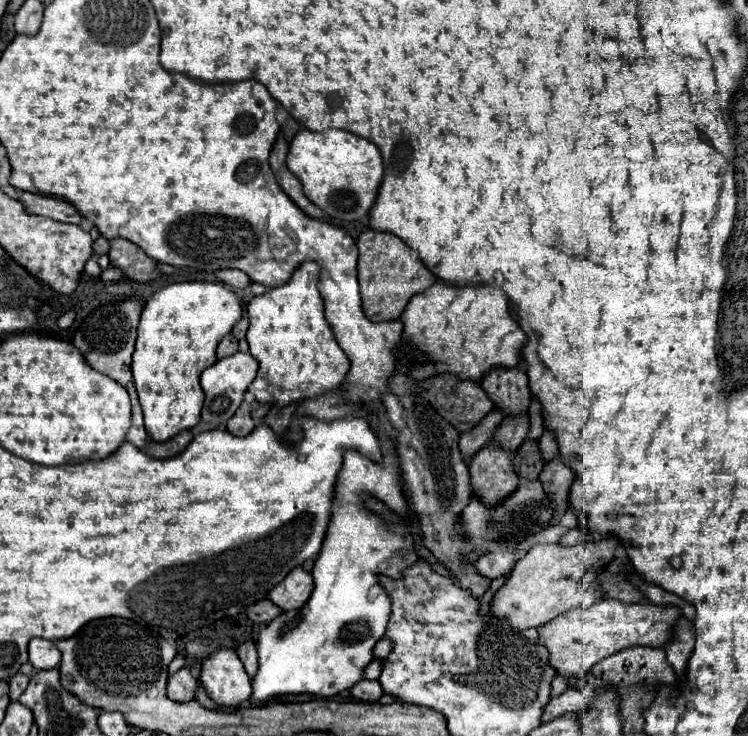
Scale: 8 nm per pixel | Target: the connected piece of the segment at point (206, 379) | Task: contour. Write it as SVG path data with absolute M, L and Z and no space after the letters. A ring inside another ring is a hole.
M234 353L230 357L224 357L224 359L218 359L212 367L208 367L202 377L200 377L200 383L202 383L202 389L206 393L206 399L204 399L204 407L202 407L202 421L206 423L216 423L216 425L226 425L228 419L236 413L238 405L242 403L242 397L244 397L244 391L248 389L248 385L254 381L256 377L256 371L258 371L258 361L250 355L250 353Z

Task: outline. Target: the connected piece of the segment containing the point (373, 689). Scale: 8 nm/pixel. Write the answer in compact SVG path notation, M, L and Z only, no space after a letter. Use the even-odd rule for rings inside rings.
M360 679L360 683L356 683L354 687L350 687L350 695L360 699L360 701L374 701L378 699L382 693L382 687L378 681L368 681L368 679ZM378 693L378 695L374 695Z

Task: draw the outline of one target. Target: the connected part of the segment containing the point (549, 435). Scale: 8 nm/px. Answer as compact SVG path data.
M546 429L540 437L540 451L542 451L544 461L550 461L558 453L558 441L550 429Z

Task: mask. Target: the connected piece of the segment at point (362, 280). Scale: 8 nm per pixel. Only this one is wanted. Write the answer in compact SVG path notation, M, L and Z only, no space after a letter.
M366 227L358 237L358 251L360 251L360 259L358 259L360 295L362 295L364 311L372 321L398 319L412 295L436 283L432 271L428 271L428 267L418 259L418 253L392 233Z

